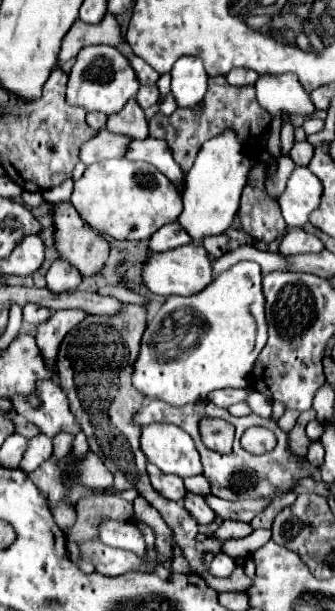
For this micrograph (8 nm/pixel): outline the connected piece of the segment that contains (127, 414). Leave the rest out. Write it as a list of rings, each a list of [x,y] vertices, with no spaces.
[[[123,304],[115,316],[87,316],[77,328],[73,328],[59,350],[57,372],[59,386],[69,398],[69,406],[83,432],[87,434],[91,450],[103,460],[105,468],[115,476],[117,490],[135,488],[153,508],[161,512],[169,528],[173,528],[173,538],[183,550],[191,572],[203,574],[207,570],[203,562],[203,546],[197,542],[197,522],[185,510],[181,502],[163,498],[151,484],[145,470],[145,454],[139,448],[141,426],[133,426],[131,418],[137,406],[143,404],[145,396],[137,396],[131,386],[133,360],[137,358],[141,336],[147,324],[147,310],[137,304]]]

